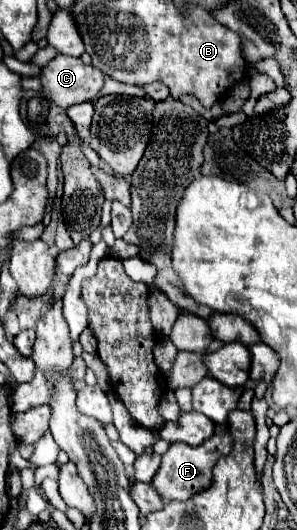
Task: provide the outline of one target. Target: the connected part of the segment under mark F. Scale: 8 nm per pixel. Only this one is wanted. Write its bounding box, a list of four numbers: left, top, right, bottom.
[153,429,231,501]

